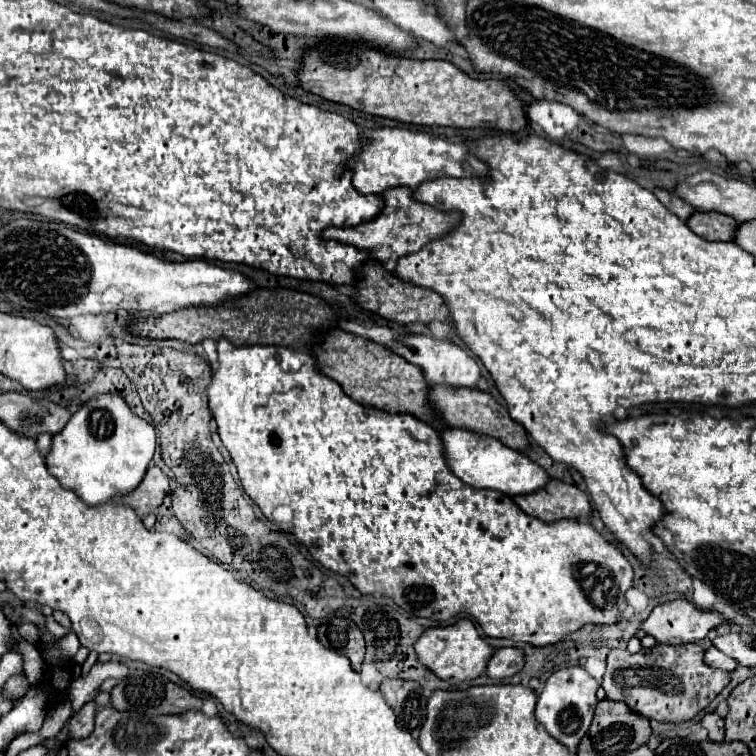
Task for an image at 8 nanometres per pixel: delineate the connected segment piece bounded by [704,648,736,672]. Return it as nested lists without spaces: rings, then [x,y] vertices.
[[[716,648],[706,650],[706,658],[704,658],[704,660],[706,660],[706,664],[710,664],[712,668],[720,668],[720,670],[726,670],[726,672],[730,672],[730,670],[736,668],[736,660],[720,654]]]

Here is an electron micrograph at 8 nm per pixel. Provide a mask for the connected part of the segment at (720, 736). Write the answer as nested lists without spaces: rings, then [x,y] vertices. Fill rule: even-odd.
[[[716,712],[704,714],[704,718],[702,718],[700,724],[708,730],[708,738],[712,742],[722,742],[724,740],[724,720]]]

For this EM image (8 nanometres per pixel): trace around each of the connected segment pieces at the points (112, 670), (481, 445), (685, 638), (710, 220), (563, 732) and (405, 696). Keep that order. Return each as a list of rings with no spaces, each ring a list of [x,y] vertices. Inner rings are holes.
[[[118,660],[96,662],[86,676],[80,676],[78,680],[72,680],[72,684],[68,688],[68,698],[72,702],[72,710],[78,712],[86,702],[94,700],[94,696],[98,694],[100,684],[106,678],[122,680],[126,674],[128,674],[128,668],[122,662],[118,662]]]
[[[450,428],[450,432],[440,432],[440,434],[442,442],[446,444],[446,460],[450,464],[450,470],[468,486],[498,490],[508,496],[526,496],[544,488],[550,480],[548,472],[542,466],[532,462],[526,454],[508,448],[500,440],[460,428]]]
[[[678,598],[654,606],[650,616],[642,622],[640,630],[656,638],[656,642],[682,646],[706,638],[706,634],[718,624],[722,624],[720,614],[698,610],[688,600]]]
[[[694,212],[688,220],[692,232],[706,240],[734,240],[738,222],[718,212]]]
[[[570,666],[556,670],[548,680],[546,686],[538,698],[536,704],[536,718],[538,722],[548,730],[550,736],[554,736],[560,744],[564,744],[572,754],[576,754],[576,748],[590,728],[594,706],[596,706],[596,680],[582,668],[582,666]]]
[[[386,678],[380,684],[380,692],[396,714],[396,722],[402,730],[418,738],[420,728],[426,718],[426,698],[416,682],[406,682],[400,678]]]

